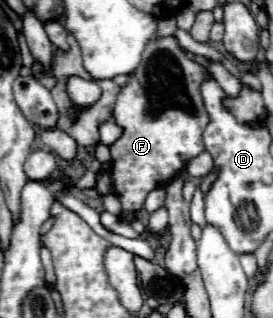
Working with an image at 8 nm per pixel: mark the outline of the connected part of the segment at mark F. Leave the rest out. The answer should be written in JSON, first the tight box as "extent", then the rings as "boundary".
{"extent":[110,37,212,219],"boundary":[[[174,37],[148,41],[140,67],[128,77],[130,77],[130,83],[126,87],[122,87],[122,91],[116,99],[114,111],[112,111],[116,125],[122,127],[122,135],[120,135],[120,139],[116,139],[110,145],[110,153],[112,153],[110,173],[114,179],[114,193],[122,203],[122,219],[140,211],[144,207],[146,195],[152,189],[158,189],[158,187],[164,187],[166,183],[170,183],[186,167],[186,163],[192,157],[196,157],[204,151],[202,131],[206,129],[206,123],[210,121],[210,117],[206,115],[206,109],[202,103],[200,85],[206,79],[212,79],[210,71],[206,71],[206,67],[198,65],[196,61],[192,61],[178,47]]]}

